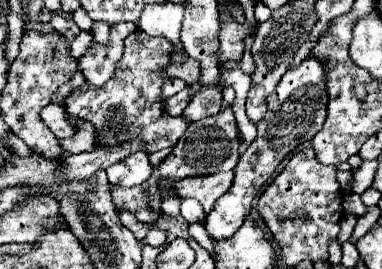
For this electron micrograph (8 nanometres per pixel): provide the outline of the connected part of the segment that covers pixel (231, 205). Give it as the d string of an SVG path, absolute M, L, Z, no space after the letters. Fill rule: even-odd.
M306 58L300 66L290 68L276 90L266 98L266 116L256 124L258 136L242 154L240 162L234 168L234 182L232 188L214 204L212 212L206 216L206 232L210 238L228 238L240 226L244 216L252 208L252 200L262 192L268 178L274 174L278 164L300 144L312 140L316 132L324 126L326 120L326 106L328 106L328 92L324 82L326 68L322 62L314 58Z

